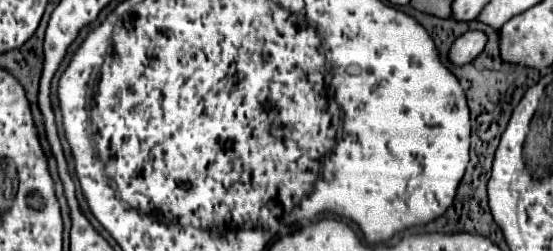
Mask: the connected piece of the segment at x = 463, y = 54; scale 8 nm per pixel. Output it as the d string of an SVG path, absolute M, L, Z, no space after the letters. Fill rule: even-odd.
M467 31L465 35L461 35L453 43L449 59L453 63L457 63L457 65L469 63L469 61L473 61L483 51L485 43L487 43L487 33L485 31Z

